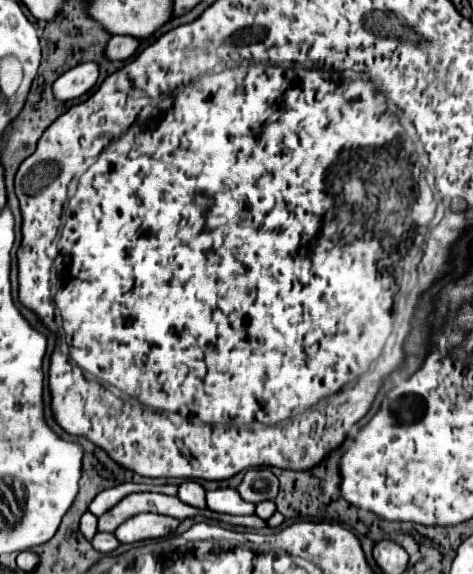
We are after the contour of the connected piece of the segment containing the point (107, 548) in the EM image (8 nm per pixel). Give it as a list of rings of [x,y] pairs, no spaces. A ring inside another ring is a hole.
[[[97,532],[91,540],[93,548],[107,554],[107,552],[113,552],[117,546],[119,546],[119,540],[115,538],[115,534],[105,534],[105,532]]]

